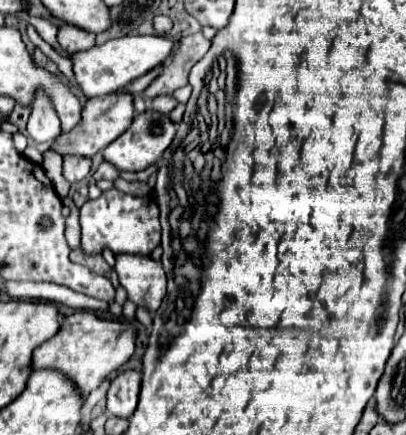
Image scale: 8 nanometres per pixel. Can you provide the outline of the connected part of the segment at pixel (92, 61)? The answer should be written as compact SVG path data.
M134 36L134 38L114 38L104 42L102 46L94 46L80 54L70 56L76 82L84 96L102 96L112 90L124 88L134 78L146 74L154 66L162 64L172 50L172 40L164 36Z

